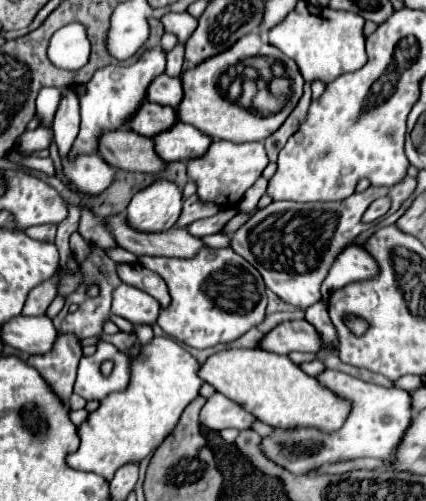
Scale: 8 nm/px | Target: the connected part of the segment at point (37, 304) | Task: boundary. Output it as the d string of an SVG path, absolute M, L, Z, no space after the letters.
M58 272L52 280L36 286L36 288L28 294L28 300L26 300L24 310L22 310L24 316L42 316L42 314L46 312L46 308L50 306L50 302L52 302L54 296L56 296L56 280L58 280L58 276L60 276L60 272Z

